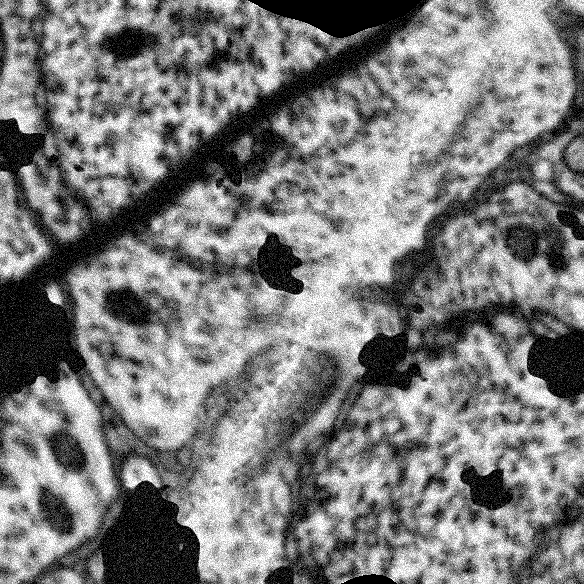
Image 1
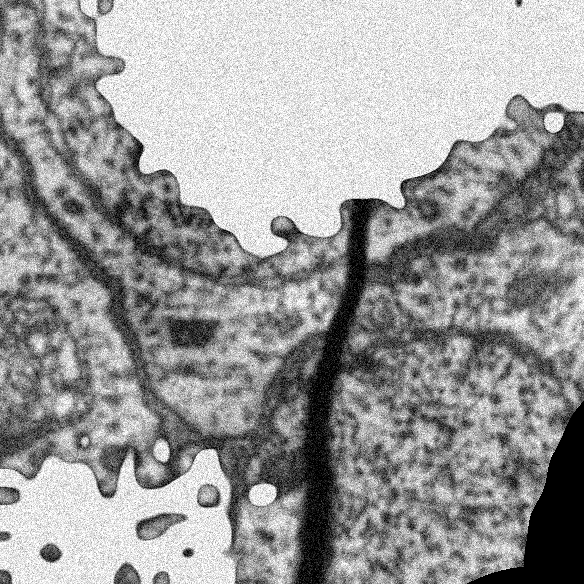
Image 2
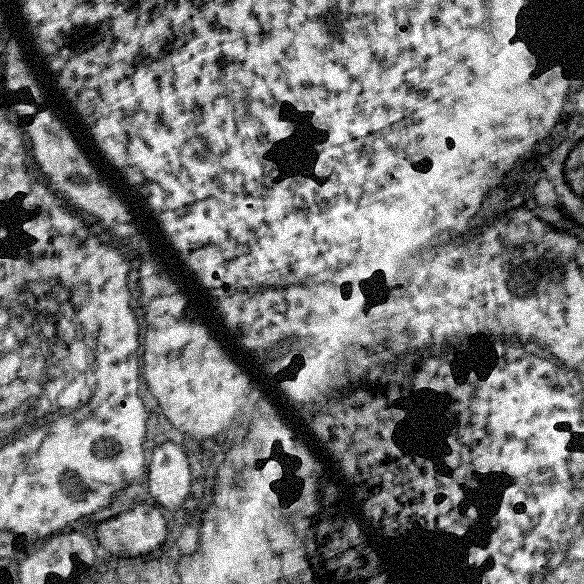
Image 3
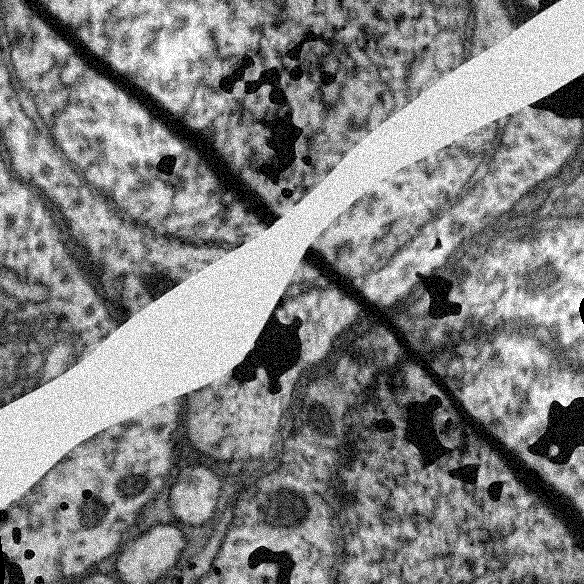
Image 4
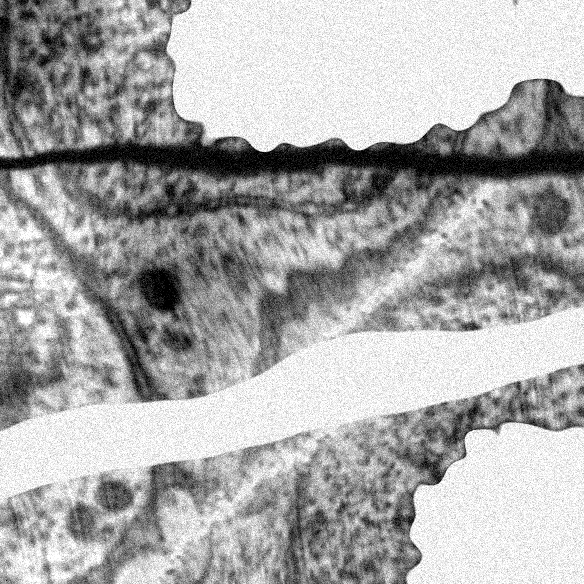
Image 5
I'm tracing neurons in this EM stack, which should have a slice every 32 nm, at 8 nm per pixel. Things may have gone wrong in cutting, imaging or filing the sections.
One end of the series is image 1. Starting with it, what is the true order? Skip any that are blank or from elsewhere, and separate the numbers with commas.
1, 3, 2, 5, 4

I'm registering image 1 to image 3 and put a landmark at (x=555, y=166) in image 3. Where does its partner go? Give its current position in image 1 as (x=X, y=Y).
(x=556, y=150)

